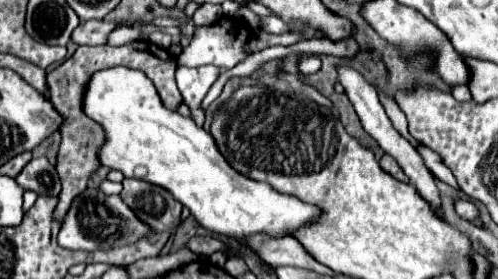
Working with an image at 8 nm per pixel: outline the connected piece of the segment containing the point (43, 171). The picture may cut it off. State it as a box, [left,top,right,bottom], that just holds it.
[18,157,60,195]

